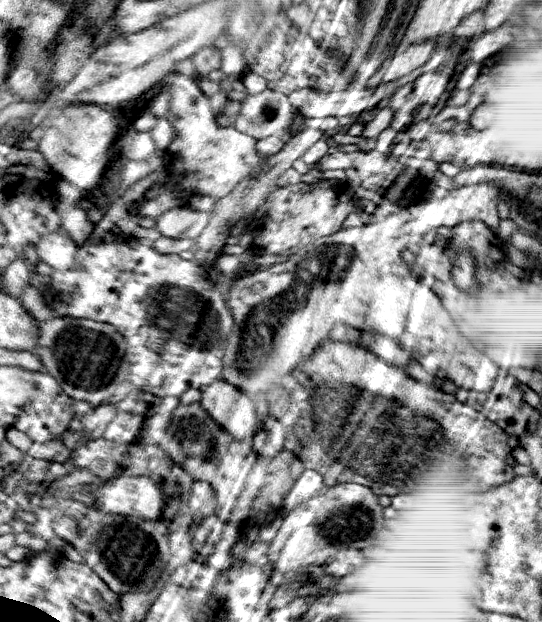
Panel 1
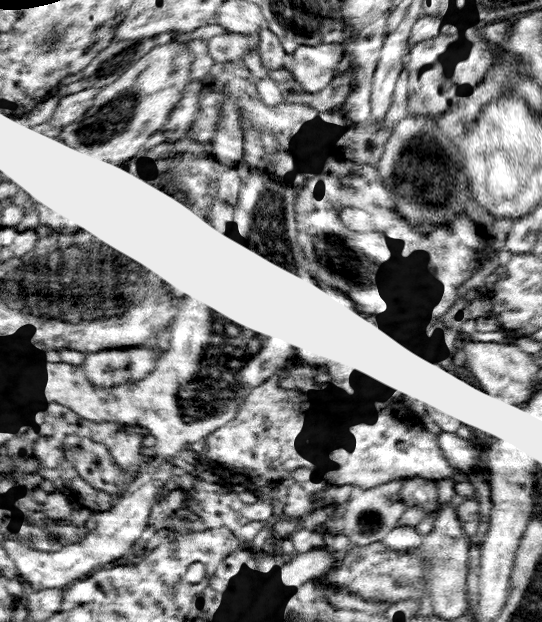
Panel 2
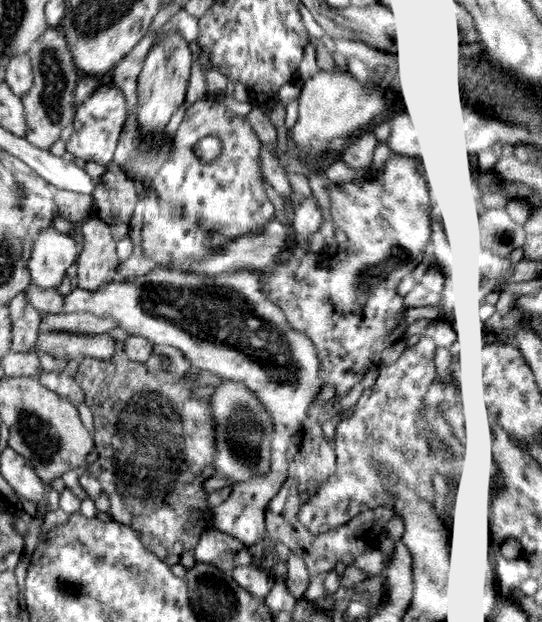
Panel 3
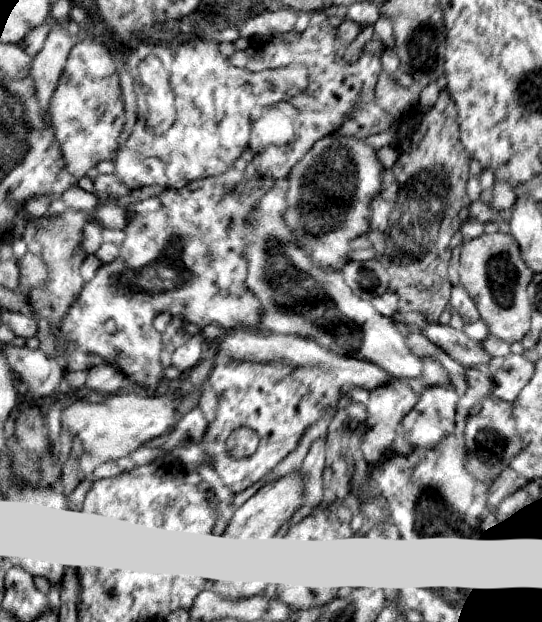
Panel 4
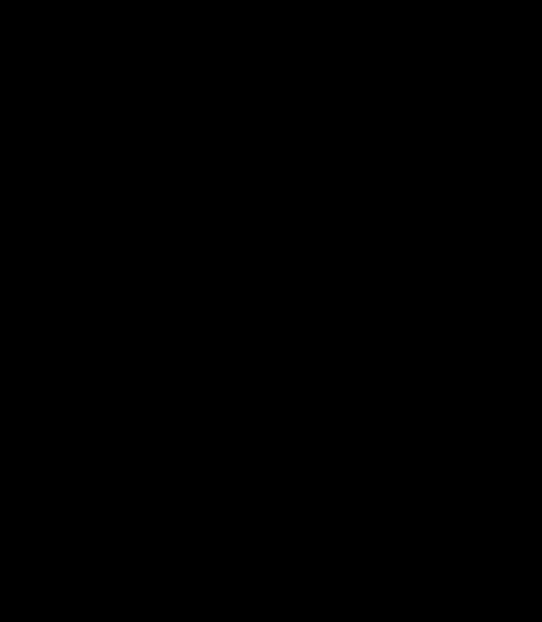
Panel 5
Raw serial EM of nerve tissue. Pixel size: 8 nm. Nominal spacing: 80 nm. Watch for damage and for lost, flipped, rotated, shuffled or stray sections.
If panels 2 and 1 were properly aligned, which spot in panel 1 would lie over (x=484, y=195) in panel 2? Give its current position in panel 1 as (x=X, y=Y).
(x=41, y=327)

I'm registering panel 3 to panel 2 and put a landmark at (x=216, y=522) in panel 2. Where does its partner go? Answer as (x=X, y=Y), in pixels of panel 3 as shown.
(x=422, y=388)

